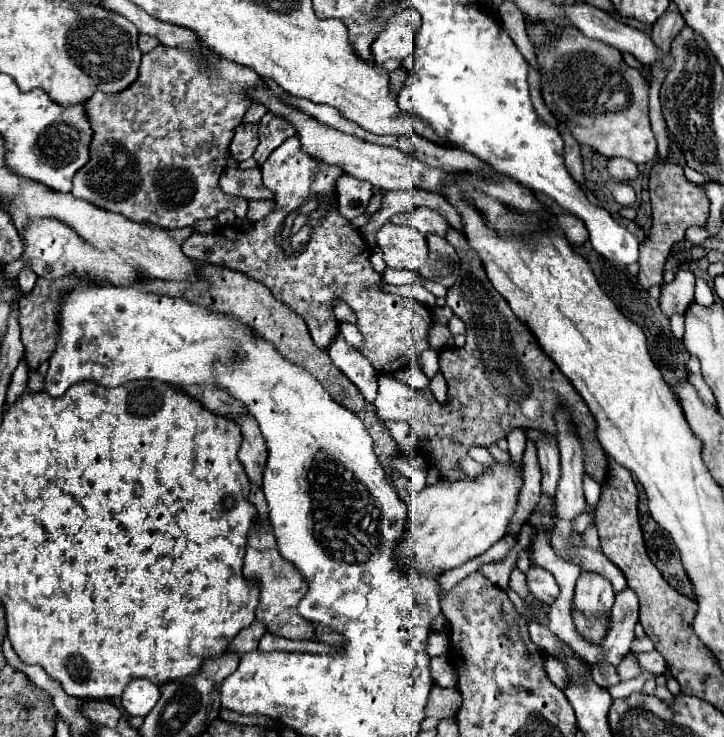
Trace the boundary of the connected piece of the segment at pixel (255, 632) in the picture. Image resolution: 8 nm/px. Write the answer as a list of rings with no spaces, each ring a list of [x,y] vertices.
[[[254,621],[250,627],[242,629],[242,633],[238,633],[238,637],[234,637],[234,641],[230,643],[230,651],[252,651],[258,647],[258,639],[266,633],[266,629],[262,629],[262,625],[258,625],[258,621]]]

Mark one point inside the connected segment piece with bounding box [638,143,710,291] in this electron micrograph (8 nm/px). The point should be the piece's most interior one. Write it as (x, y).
(677, 204)

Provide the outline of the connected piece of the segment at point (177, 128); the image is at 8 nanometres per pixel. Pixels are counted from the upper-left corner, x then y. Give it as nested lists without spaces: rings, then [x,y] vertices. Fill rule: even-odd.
[[[200,41],[198,49],[202,49],[202,53],[206,53],[214,65],[218,65],[218,73],[206,73],[206,69],[198,65],[198,57],[194,57],[194,53],[186,53],[186,49],[158,45],[150,53],[142,55],[138,79],[126,87],[126,91],[108,95],[98,91],[88,99],[88,119],[94,129],[94,139],[90,145],[90,161],[74,175],[72,181],[70,193],[76,199],[90,201],[100,209],[120,213],[138,223],[156,223],[164,229],[188,227],[198,219],[216,217],[222,209],[230,209],[238,219],[246,219],[248,201],[244,197],[226,195],[218,185],[218,177],[230,161],[228,143],[232,129],[242,121],[250,107],[244,93],[248,87],[254,89],[260,77],[236,61],[216,57],[216,53],[206,49],[206,45]]]

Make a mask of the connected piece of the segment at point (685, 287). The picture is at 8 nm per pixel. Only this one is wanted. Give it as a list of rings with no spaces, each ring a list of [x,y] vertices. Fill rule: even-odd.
[[[680,269],[672,283],[662,285],[660,307],[668,317],[672,313],[686,311],[688,305],[694,301],[694,281],[696,281],[696,277],[692,275],[692,271]]]

